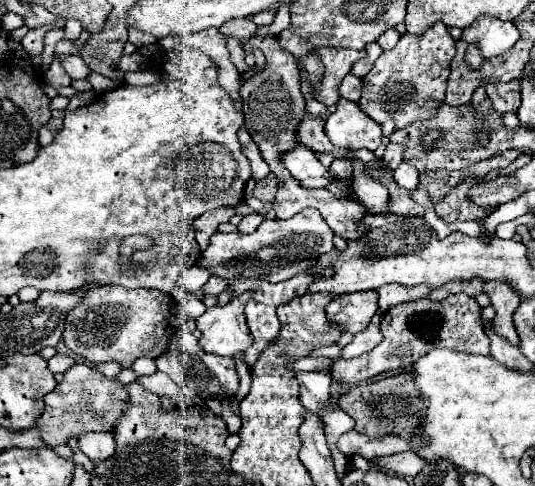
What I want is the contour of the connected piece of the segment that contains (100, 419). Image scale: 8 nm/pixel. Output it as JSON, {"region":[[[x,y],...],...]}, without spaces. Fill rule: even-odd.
{"region":[[[78,363],[64,373],[64,381],[58,383],[54,391],[44,395],[44,403],[44,413],[38,419],[37,425],[45,444],[53,447],[66,445],[70,439],[78,439],[88,431],[112,431],[126,411],[128,391],[118,379],[108,379],[100,371]]]}

